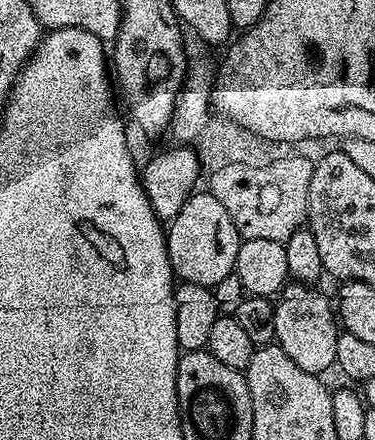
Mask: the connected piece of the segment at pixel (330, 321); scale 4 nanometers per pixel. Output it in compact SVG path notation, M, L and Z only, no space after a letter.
M288 283L274 305L274 322L276 343L282 346L285 354L301 370L319 376L335 364L339 323L332 303L330 306L328 300L316 290L316 287L307 284Z

